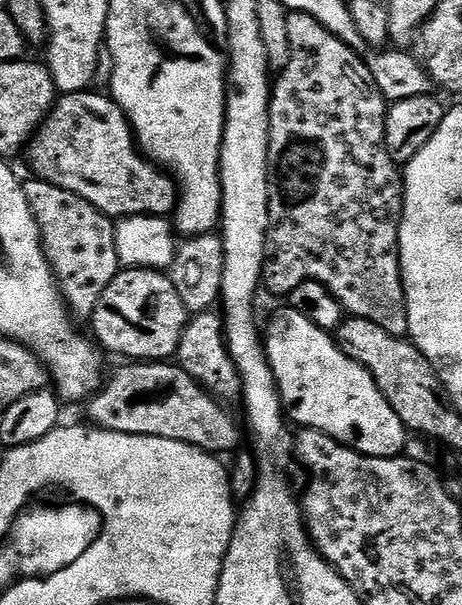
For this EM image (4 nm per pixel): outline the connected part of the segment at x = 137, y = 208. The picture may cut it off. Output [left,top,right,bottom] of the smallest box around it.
[27,90,179,221]

